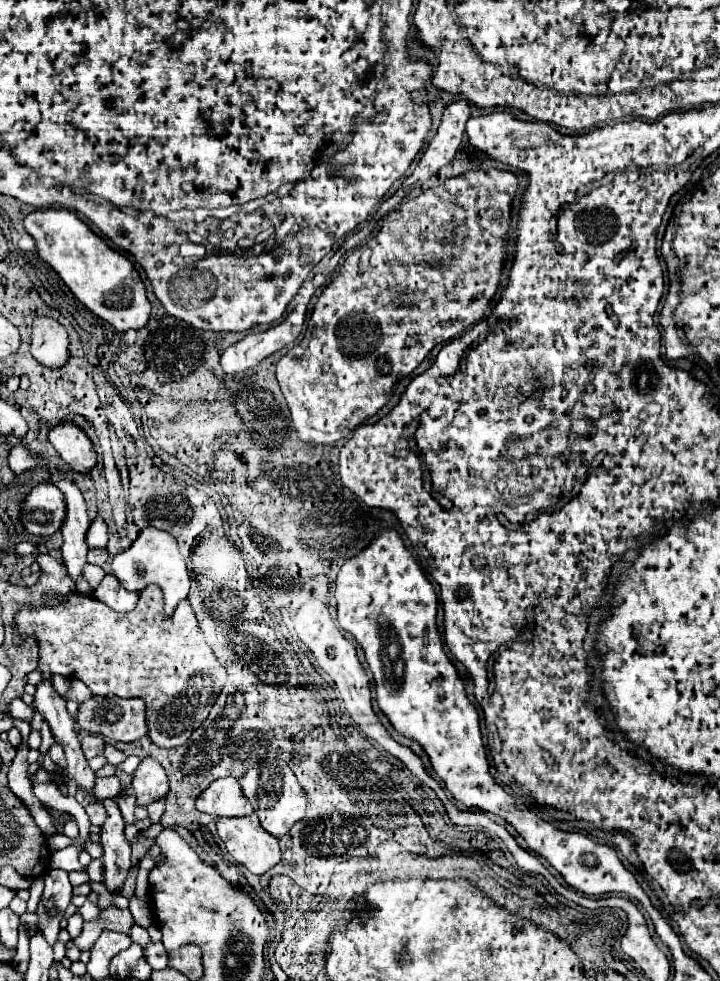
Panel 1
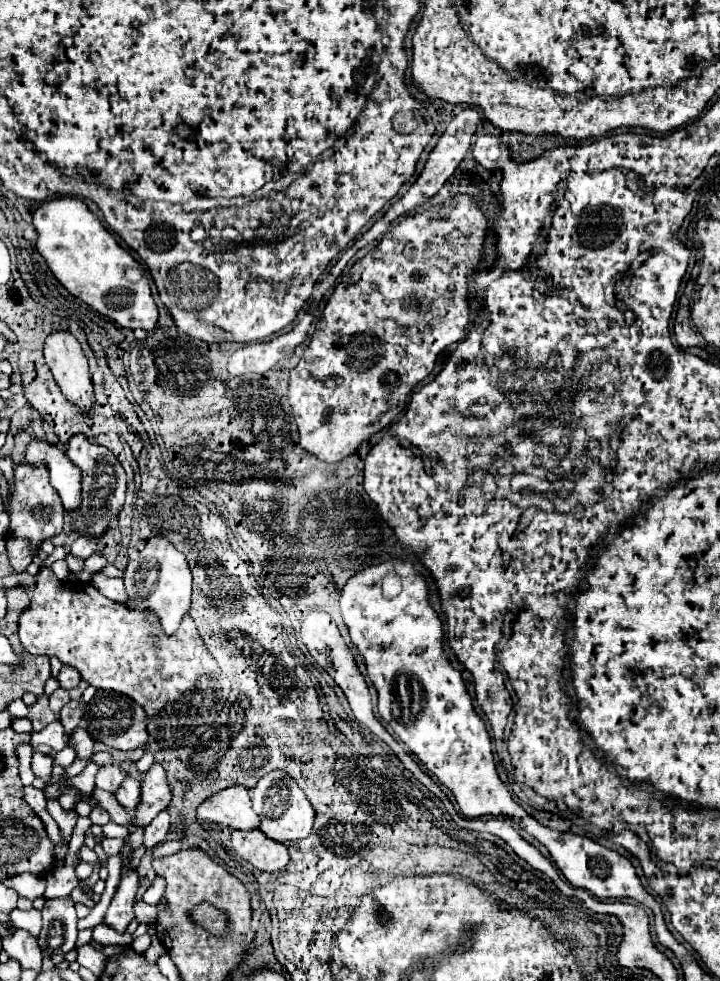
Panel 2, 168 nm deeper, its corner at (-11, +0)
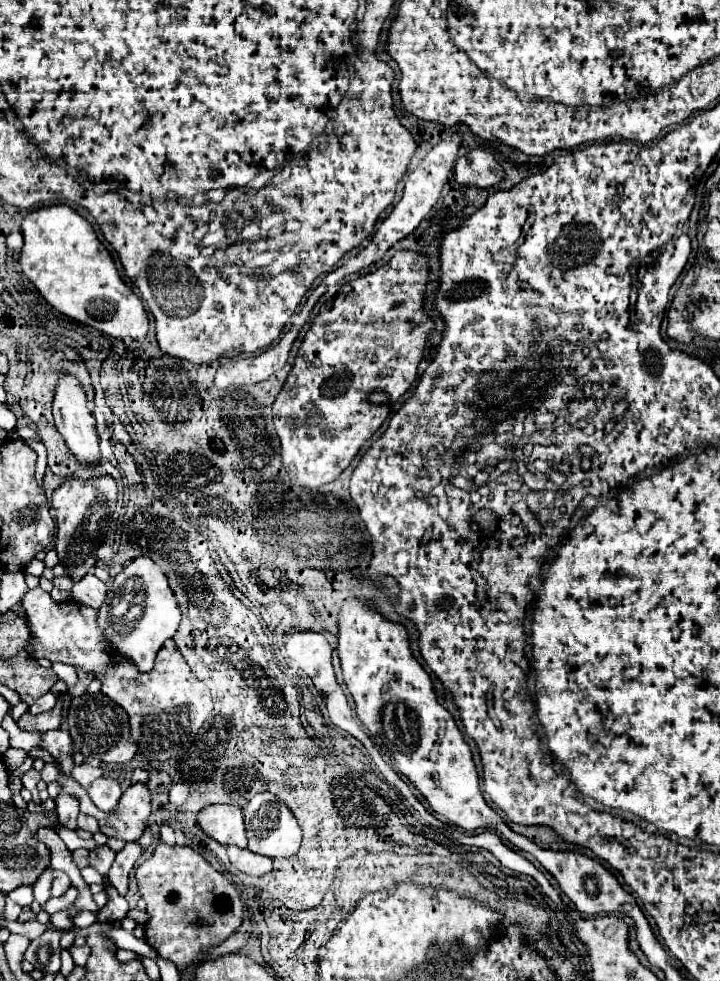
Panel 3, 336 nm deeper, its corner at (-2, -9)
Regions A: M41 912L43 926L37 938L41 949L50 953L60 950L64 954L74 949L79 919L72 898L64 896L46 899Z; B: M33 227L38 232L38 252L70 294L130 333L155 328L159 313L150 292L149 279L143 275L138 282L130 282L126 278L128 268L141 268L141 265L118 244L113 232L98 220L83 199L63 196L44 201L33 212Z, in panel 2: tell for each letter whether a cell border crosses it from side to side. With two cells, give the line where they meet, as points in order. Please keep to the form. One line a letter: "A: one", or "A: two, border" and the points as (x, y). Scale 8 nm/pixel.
A: one
B: one

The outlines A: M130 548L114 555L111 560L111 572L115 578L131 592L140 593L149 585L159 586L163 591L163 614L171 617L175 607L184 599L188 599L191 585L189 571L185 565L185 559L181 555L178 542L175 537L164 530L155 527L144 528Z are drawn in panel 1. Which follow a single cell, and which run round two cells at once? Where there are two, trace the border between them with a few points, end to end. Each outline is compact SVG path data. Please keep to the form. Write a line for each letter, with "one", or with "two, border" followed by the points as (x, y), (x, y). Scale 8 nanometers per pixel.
A: one

